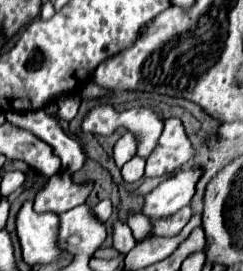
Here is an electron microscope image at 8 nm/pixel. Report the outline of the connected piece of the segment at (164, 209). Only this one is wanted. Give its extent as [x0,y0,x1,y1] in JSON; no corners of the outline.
[143,169,203,219]

